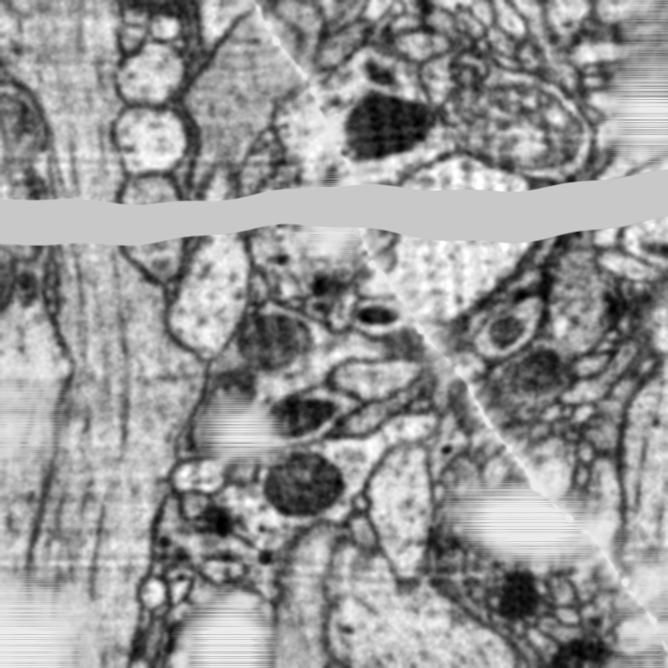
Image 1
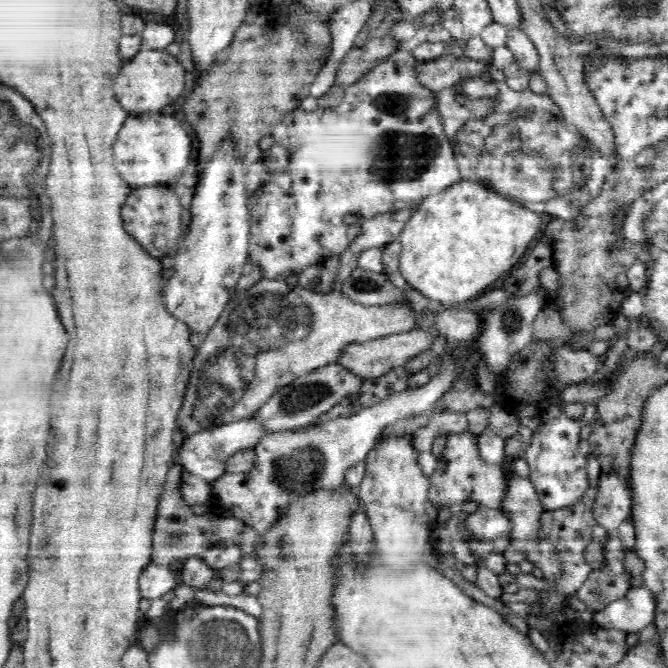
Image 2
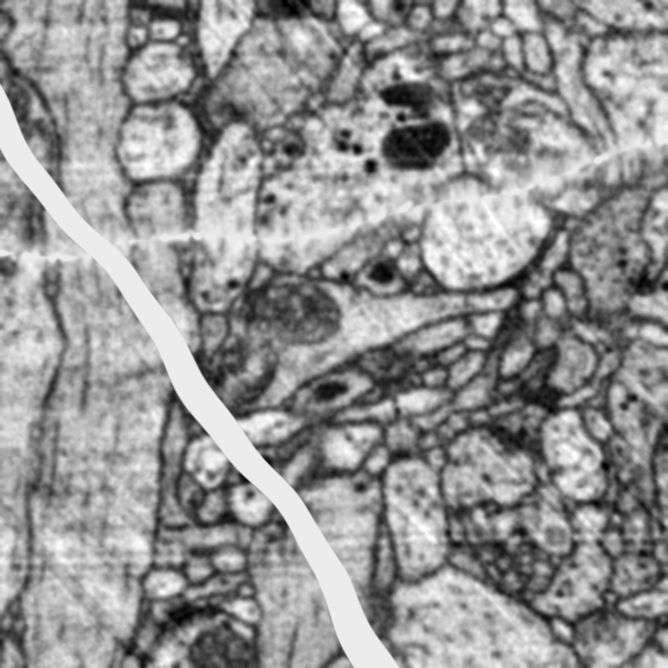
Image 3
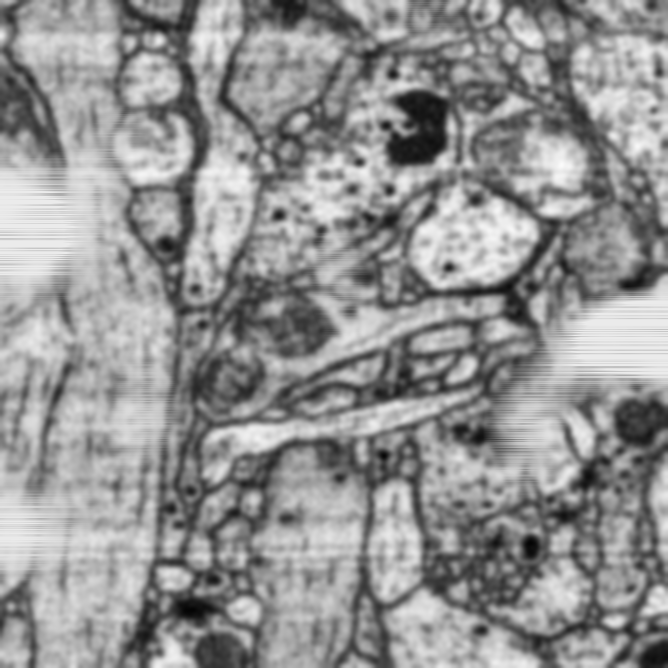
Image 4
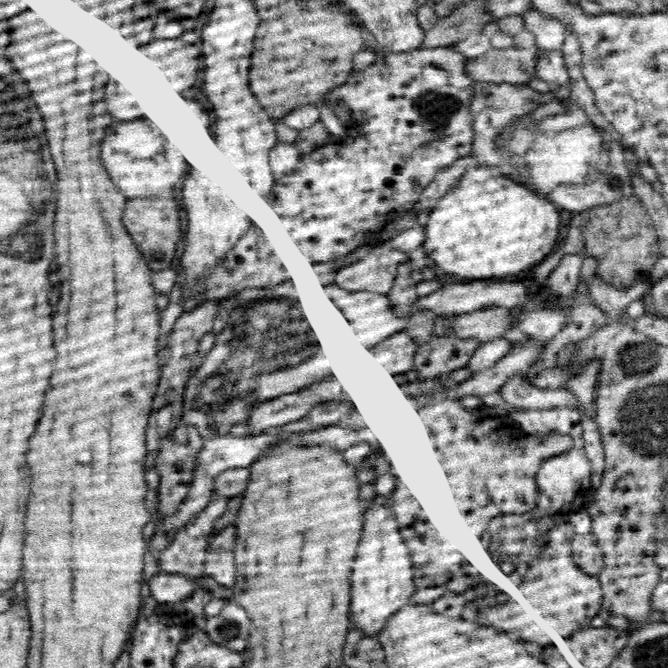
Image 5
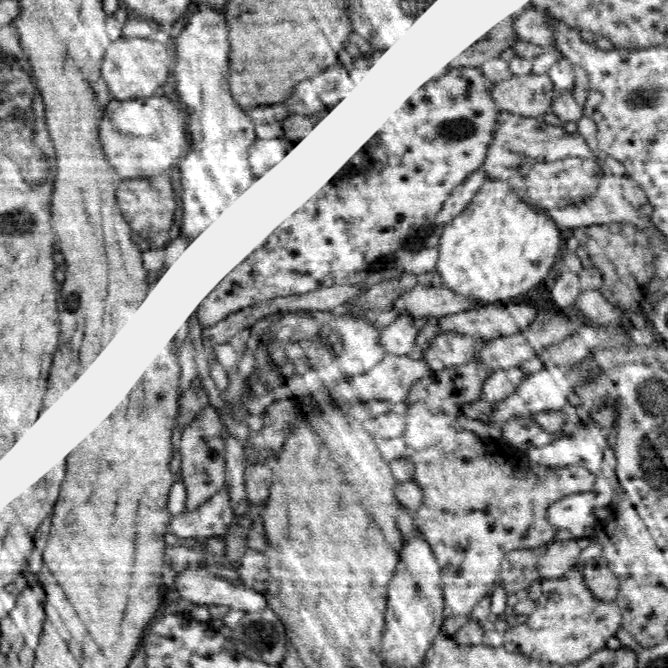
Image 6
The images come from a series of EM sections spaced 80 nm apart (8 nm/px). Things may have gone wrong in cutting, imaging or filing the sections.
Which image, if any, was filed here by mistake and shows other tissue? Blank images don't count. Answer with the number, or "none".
none

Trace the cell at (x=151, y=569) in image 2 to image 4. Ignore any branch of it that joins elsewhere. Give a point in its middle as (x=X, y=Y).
(x=176, y=579)

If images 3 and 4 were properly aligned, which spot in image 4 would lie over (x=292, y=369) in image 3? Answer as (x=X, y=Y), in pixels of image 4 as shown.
(x=275, y=376)

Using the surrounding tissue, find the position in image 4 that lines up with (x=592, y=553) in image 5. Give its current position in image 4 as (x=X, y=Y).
(x=590, y=555)

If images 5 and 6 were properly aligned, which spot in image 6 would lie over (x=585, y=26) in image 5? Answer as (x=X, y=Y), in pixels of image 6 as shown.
(x=593, y=61)

